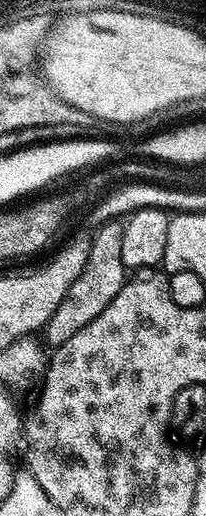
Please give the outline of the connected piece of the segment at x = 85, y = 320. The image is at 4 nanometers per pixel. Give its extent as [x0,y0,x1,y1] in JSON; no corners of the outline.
[45,220,129,348]

